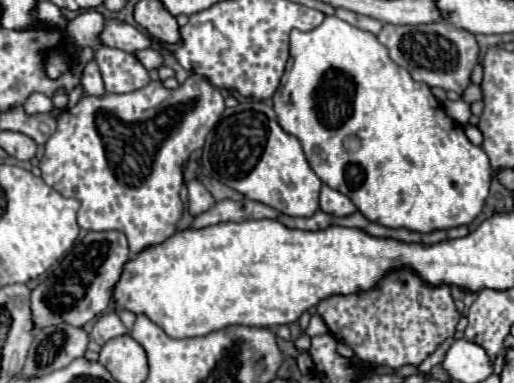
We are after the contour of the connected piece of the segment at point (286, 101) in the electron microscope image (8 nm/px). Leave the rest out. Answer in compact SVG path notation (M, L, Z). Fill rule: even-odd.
M326 16L326 20L310 32L292 30L292 34L290 34L290 60L286 64L286 72L282 76L280 88L276 90L272 100L274 100L274 110L278 114L278 124L282 126L284 132L296 136L302 142L304 154L306 154L312 170L316 172L316 176L324 184L328 184L330 188L342 192L344 196L350 196L350 200L354 200L354 206L358 208L358 212L362 212L370 222L378 222L378 224L388 226L388 228L406 228L406 230L428 234L434 230L448 230L448 228L470 224L482 212L486 196L488 196L490 180L492 180L490 160L488 160L486 152L480 146L474 146L466 138L464 128L444 112L442 104L434 98L432 90L426 84L412 80L412 76L410 76L410 72L406 72L406 68L400 68L390 60L386 48L378 42L378 38L374 34L360 30L360 28L340 20L336 16ZM348 138L358 140L356 150L346 148Z

